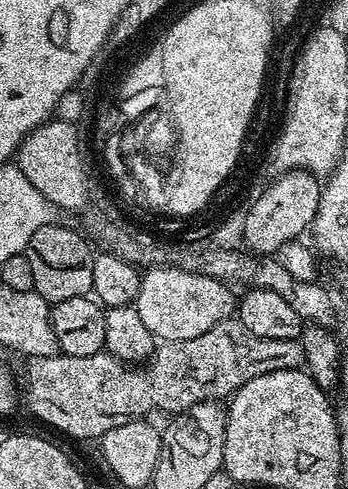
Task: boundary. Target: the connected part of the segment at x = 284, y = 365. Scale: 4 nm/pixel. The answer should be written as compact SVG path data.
M227 319L216 323L216 327L212 327L212 331L204 331L204 335L196 335L196 339L161 342L141 363L127 363L105 351L83 357L73 357L61 351L53 353L50 357L31 357L27 364L30 366L26 369L26 385L24 381L24 405L27 405L44 424L51 425L52 428L59 429L60 432L67 433L70 437L79 437L82 441L90 441L93 437L94 440L101 439L105 433L112 431L112 427L120 427L120 423L149 418L151 416L149 413L153 409L159 409L160 412L166 413L165 415L183 413L184 410L196 403L229 398L240 386L248 383L248 379L252 379L256 375L268 375L268 371L280 371L281 369L301 369L304 363L304 349L299 340L262 339L260 335L252 335L252 331L248 331L248 327L244 327L237 319Z

